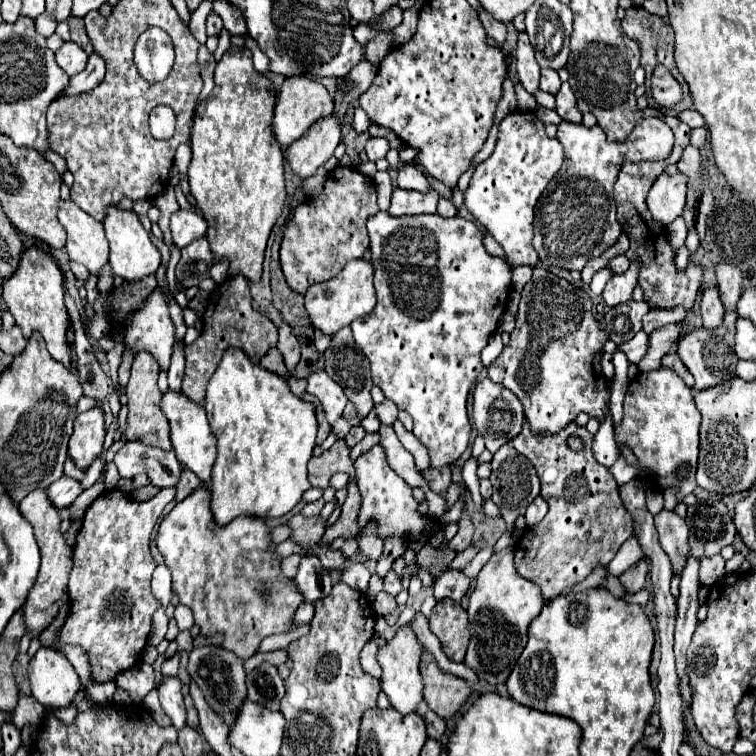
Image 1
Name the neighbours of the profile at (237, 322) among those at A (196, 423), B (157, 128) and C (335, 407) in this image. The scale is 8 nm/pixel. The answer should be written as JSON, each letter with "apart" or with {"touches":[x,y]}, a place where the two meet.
{"A":{"touches":[190,398]},"B":"apart","C":"apart"}

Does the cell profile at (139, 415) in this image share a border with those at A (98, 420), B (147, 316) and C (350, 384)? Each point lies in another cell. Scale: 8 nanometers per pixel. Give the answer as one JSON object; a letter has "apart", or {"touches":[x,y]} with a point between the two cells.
{"A":"apart","B":{"touches":[152,355]},"C":"apart"}

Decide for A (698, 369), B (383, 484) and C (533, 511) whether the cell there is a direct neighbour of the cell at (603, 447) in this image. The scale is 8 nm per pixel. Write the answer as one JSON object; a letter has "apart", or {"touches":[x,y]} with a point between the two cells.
{"A":"apart","B":"apart","C":"apart"}

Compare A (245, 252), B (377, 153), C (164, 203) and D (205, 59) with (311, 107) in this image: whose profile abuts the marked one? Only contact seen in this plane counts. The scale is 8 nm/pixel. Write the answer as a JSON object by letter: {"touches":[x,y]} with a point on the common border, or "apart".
{"A":{"touches":[270,124]},"B":"apart","C":"apart","D":"apart"}

